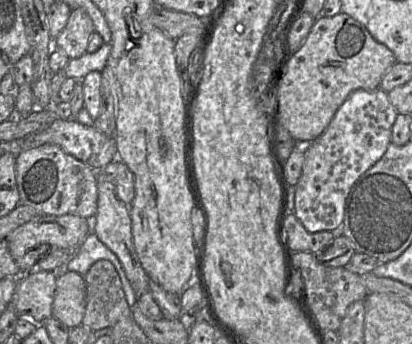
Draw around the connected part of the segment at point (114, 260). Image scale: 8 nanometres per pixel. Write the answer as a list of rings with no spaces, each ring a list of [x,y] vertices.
[[[95,233],[88,234],[76,255],[66,264],[66,269],[65,267],[57,267],[52,270],[52,272],[57,278],[66,271],[78,272],[84,276],[98,260],[108,260],[114,265],[120,276],[128,305],[132,309],[137,303],[138,297],[127,278],[125,270],[116,254],[113,253]]]

